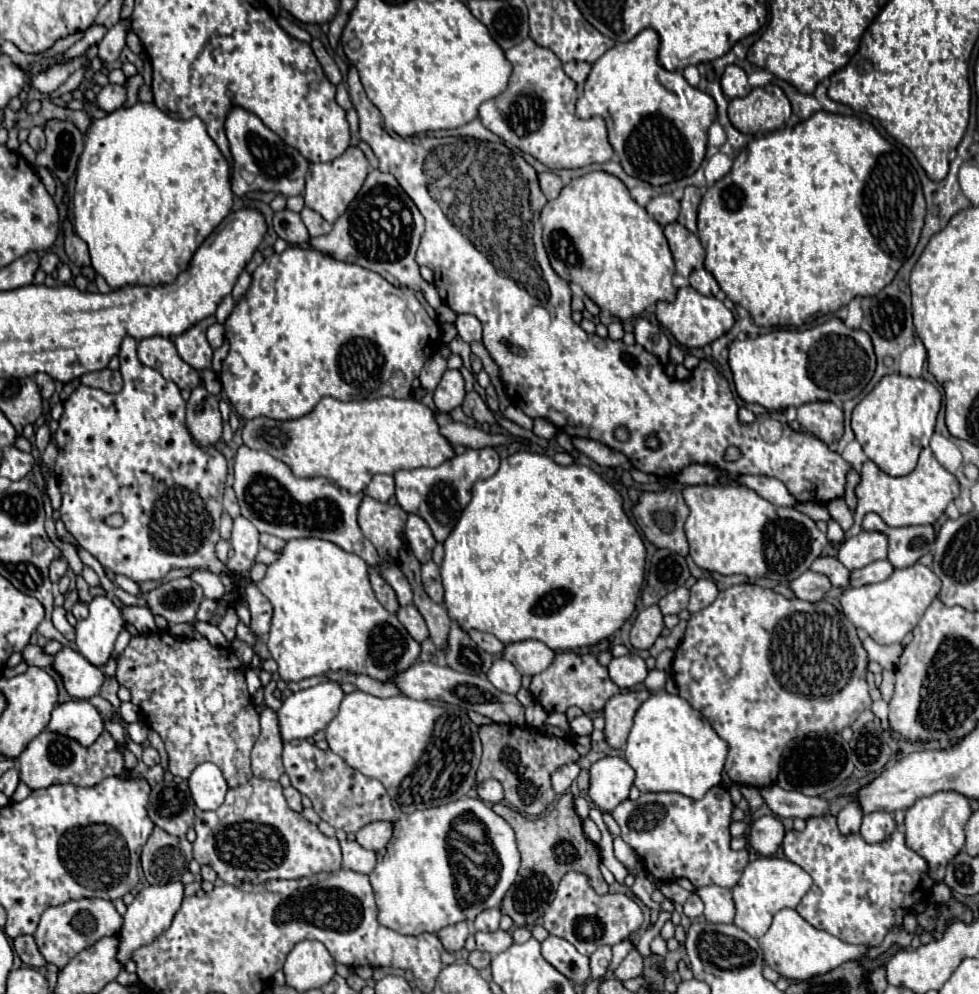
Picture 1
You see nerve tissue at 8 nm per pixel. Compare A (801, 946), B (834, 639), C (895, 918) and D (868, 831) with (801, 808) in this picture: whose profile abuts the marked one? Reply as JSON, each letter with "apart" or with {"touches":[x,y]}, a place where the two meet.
{"A":"apart","B":{"touches":[766,786]},"C":{"touches":[817,816]},"D":"apart"}

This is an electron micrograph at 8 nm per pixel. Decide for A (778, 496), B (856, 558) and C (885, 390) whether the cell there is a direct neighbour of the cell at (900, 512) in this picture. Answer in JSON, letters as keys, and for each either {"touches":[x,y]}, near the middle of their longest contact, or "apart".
{"A":"apart","B":{"touches":[853,536]},"C":{"touches":[886,472]}}

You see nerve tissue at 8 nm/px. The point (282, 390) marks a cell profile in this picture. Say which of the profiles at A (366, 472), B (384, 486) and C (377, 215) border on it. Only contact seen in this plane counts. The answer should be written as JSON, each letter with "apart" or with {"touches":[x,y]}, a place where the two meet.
{"A":{"touches":[319,401]},"B":"apart","C":{"touches":[365,268]}}

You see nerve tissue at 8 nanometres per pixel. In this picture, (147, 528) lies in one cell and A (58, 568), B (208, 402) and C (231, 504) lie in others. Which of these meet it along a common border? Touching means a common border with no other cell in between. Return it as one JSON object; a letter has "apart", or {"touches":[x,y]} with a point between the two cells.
{"A":"apart","B":{"touches":[190,432]},"C":{"touches":[222,497]}}

